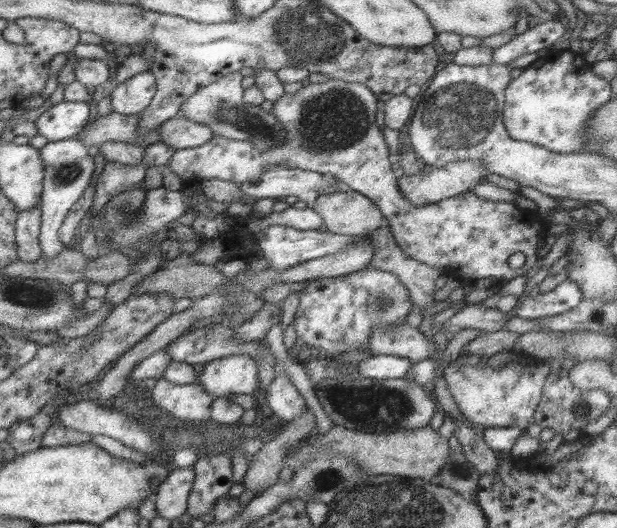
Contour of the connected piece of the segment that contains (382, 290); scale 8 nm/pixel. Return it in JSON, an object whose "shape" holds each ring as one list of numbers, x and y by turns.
{"shape":[[364,267,335,278,320,278,299,291,295,318,295,344,307,346,326,355,339,355,354,350,367,350,373,329,395,327,405,322,413,303,407,288,395,274]]}

